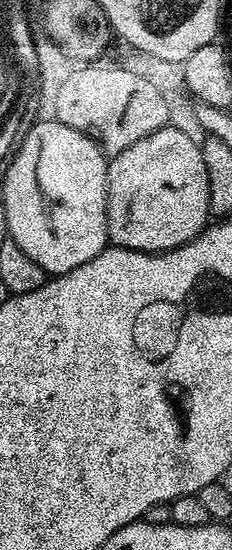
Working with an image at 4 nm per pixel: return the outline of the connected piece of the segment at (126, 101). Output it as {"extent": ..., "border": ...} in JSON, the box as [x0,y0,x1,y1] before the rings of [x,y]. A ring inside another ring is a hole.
{"extent":[57,62,168,157],"border":[[[92,62],[63,77],[58,86],[57,120],[95,140],[109,157],[165,127],[168,100],[152,80],[128,68],[99,68]]]}

